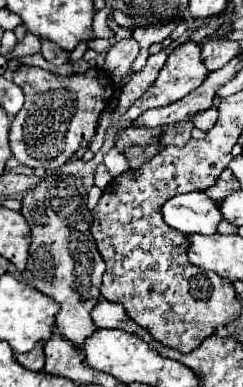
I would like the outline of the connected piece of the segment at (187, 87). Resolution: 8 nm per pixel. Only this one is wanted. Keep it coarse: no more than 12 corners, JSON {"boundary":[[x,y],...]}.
{"boundary":[[199,43],[179,45],[113,129],[195,91],[209,71]]}

